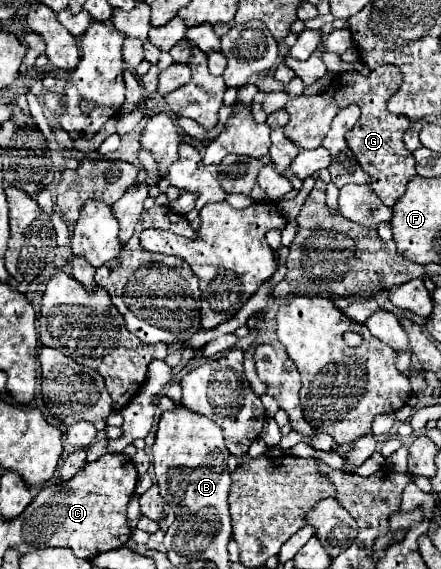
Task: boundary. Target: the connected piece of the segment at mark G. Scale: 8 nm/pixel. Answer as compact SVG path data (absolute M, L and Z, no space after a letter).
M380 66L368 76L362 76L358 72L338 74L334 76L326 92L318 96L300 96L286 102L284 110L290 114L290 122L284 126L284 132L299 148L316 148L318 142L322 142L324 136L328 134L330 118L334 116L334 112L338 112L348 104L358 104L362 116L358 124L346 134L346 144L360 162L362 170L370 174L372 190L376 192L376 196L388 208L392 208L394 202L398 202L398 198L404 194L408 180L416 174L414 156L404 148L402 142L402 136L408 130L410 122L406 118L392 116L386 110L386 102L398 90L398 86L400 86L400 70L396 70L396 66Z

